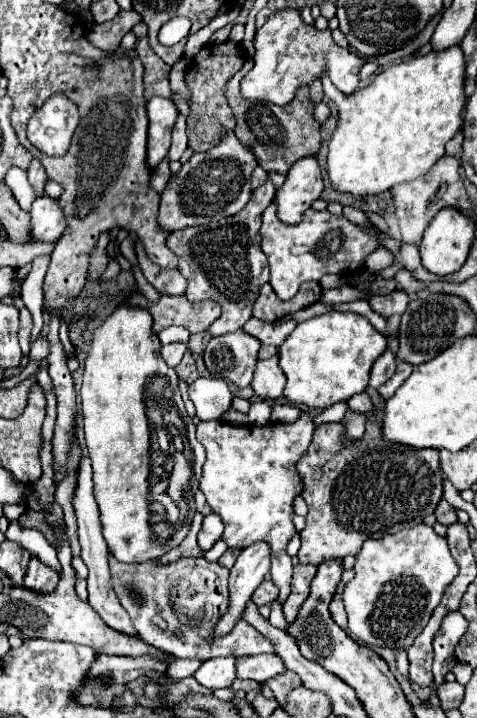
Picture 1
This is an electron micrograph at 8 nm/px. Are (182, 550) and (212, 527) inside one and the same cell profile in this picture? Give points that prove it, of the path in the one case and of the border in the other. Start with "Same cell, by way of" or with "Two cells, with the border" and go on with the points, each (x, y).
Two cells, with the border (204, 517), (201, 529), (199, 530), (197, 536), (198, 547), (204, 553)

